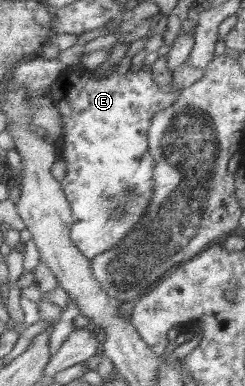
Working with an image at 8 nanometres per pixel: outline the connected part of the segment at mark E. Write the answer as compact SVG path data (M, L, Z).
M145 63L142 64L138 71L128 70L124 74L117 72L116 69L117 66L110 76L104 79L98 79L93 73L94 70L88 73L82 66L77 65L72 71L67 69L65 74L60 78L60 83L54 82L46 94L46 96L52 98L57 109L60 111L62 126L64 127L63 136L57 146L59 148L59 157L66 165L67 172L61 182L61 188L65 190L66 197L69 198L70 207L73 208L74 217L77 218L77 223L73 226L71 237L77 244L77 247L81 248L82 254L90 259L96 258L103 252L109 251L112 247L118 246L122 240L126 240L126 236L130 236L130 232L134 232L138 224L142 222L142 218L148 214L149 207L152 206L152 200L154 200L154 188L156 188L156 181L154 181L156 161L154 161L154 157L150 155L148 131L153 126L153 118L157 112L173 106L173 104L177 102L178 95L181 94L182 90L178 85L173 85L172 82L170 83L170 88L166 87L162 89L158 87L158 84L154 82L154 76L152 76L150 66L147 66Z

